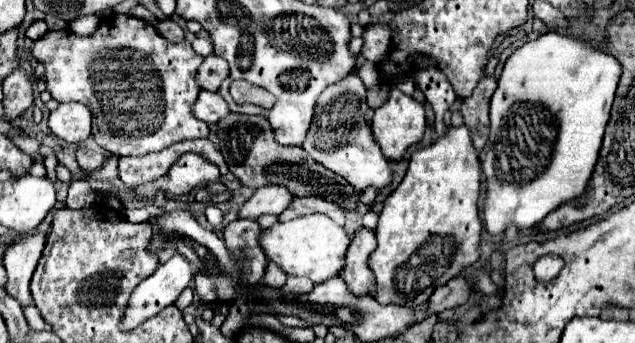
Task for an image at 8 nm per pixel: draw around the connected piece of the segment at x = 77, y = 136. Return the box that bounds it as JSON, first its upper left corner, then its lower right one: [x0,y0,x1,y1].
[49,102,91,144]

